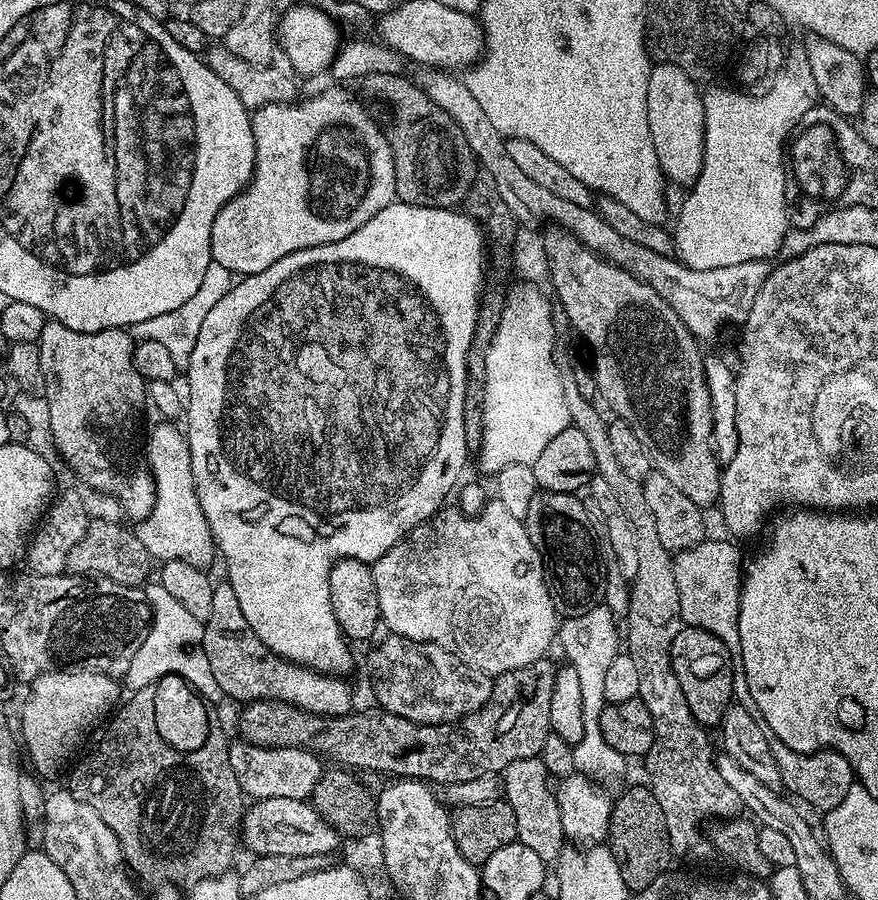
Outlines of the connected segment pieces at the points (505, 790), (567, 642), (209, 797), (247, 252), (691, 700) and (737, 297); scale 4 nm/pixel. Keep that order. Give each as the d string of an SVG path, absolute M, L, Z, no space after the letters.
M539 757L512 762L502 774L502 794L514 812L517 841L529 846L530 850L534 850L548 864L559 859L566 838L561 808L549 783L551 781L545 763Z
M606 607L595 608L581 616L567 617L558 628L558 648L564 651L567 663L578 670L578 686L582 686L582 702L586 706L605 703L606 669L622 648L622 632L616 629L617 617Z
M163 676L161 680L154 681L150 686L135 689L131 695L132 697L128 701L125 699L119 705L115 715L107 721L109 724L108 729L104 732L104 737L80 761L77 759L71 765L73 768L72 773L68 776L66 791L74 794L74 798L78 798L78 802L86 802L86 806L94 806L94 810L98 810L98 818L102 818L102 822L106 822L106 826L110 826L110 830L114 830L114 834L122 846L124 863L137 877L140 875L144 880L160 880L156 882L171 881L168 879L171 878L172 872L164 865L164 860L185 860L188 865L184 868L184 876L188 882L204 880L208 876L221 876L223 872L229 871L233 867L232 863L236 860L238 829L242 824L246 797L244 791L238 786L234 766L230 766L230 754L228 753L230 740L229 737L224 737L224 728L220 725L219 718L216 717L217 709L210 706L208 701L180 676Z
M328 88L325 92L310 97L309 100L300 98L295 102L267 104L251 113L252 133L254 134L252 181L243 192L240 192L230 202L226 202L214 218L212 223L212 259L214 263L218 266L226 266L226 270L230 270L240 278L253 276L266 270L266 266L272 266L274 262L278 262L278 258L289 256L292 252L297 252L303 248L313 248L319 244L338 242L342 238L354 234L354 230L358 230L363 224L370 222L370 218L374 218L374 214L378 214L396 200L394 154L390 150L388 139L384 136L384 129L380 127L376 117L366 107L363 99L353 96L348 92L343 92L340 88Z
M681 627L672 643L672 669L682 686L682 694L701 726L719 725L734 700L732 680L734 657L728 648L715 636L701 628Z
M436 70L431 73L426 91L432 101L439 108L444 108L450 118L460 125L466 142L470 142L470 150L475 154L479 167L491 178L498 194L502 194L502 202L511 210L521 225L528 224L531 220L552 220L553 225L572 232L582 243L593 252L611 260L612 263L624 268L627 272L634 272L639 280L645 280L647 284L663 298L682 318L684 325L695 336L697 341L712 340L724 327L728 320L736 316L740 303L751 306L758 290L766 282L770 271L768 260L751 260L750 262L738 262L738 266L722 266L721 269L688 268L679 259L672 256L663 256L654 250L646 250L646 246L637 246L630 242L630 238L622 238L614 226L607 224L601 218L599 211L592 208L574 206L574 202L566 202L566 198L558 198L558 194L550 194L550 190L542 190L538 182L526 178L520 169L506 154L504 145L505 137L486 118L482 106L474 94L464 85L463 79L454 77L444 70Z

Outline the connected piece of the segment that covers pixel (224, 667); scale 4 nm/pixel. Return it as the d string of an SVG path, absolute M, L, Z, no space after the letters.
M227 582L217 583L212 593L214 599L210 605L210 618L203 621L206 662L210 662L210 674L214 674L214 679L218 686L222 686L229 701L277 700L329 718L348 710L344 708L351 706L352 692L348 689L347 679L316 672L301 664L291 664L274 654L266 642L262 642L262 638L250 630L250 622L246 622L242 606Z

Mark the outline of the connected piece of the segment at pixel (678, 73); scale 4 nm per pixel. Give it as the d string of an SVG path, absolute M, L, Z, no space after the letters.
M660 62L653 67L646 90L646 110L650 122L650 138L654 138L654 150L658 166L664 173L665 181L691 186L702 170L704 158L704 114L701 89L696 89L697 81L676 64Z

